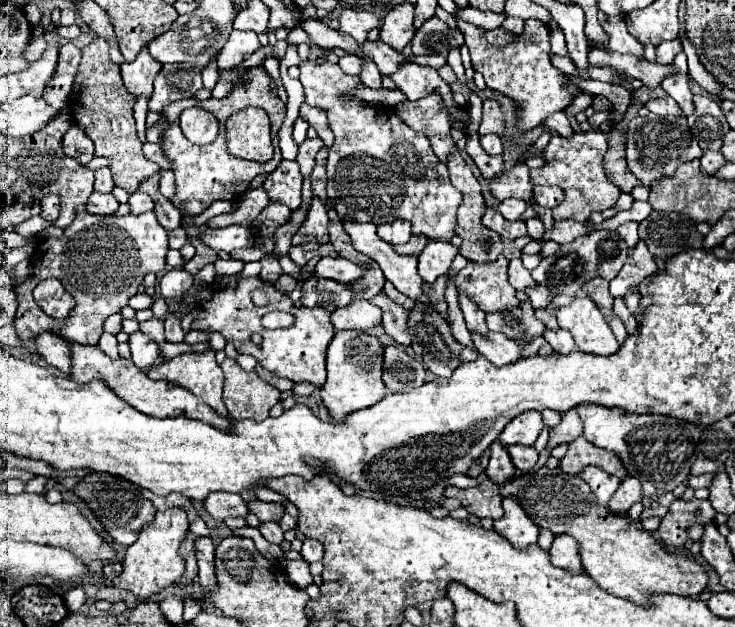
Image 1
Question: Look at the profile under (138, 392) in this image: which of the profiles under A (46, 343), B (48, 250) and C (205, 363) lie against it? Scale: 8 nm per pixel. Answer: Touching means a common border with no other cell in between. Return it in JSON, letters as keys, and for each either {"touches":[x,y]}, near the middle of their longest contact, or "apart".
{"A":{"touches":[70,359]},"B":{"touches":[84,343]},"C":{"touches":[190,392]}}

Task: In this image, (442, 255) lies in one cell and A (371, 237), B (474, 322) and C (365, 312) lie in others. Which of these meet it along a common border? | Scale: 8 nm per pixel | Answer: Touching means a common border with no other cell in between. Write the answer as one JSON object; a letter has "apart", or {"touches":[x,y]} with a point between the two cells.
{"A":{"touches":[417,270]},"B":"apart","C":"apart"}

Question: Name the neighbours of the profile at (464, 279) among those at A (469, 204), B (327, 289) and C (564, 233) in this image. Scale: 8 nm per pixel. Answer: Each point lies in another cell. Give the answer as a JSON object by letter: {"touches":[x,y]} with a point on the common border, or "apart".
{"A":{"touches":[485,263]},"B":"apart","C":"apart"}

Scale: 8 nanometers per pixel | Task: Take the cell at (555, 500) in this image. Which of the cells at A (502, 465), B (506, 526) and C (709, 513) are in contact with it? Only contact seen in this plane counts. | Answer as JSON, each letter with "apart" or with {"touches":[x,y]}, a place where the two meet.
{"A":{"touches":[509,480]},"B":{"touches":[523,509]},"C":{"touches":[659,538]}}

